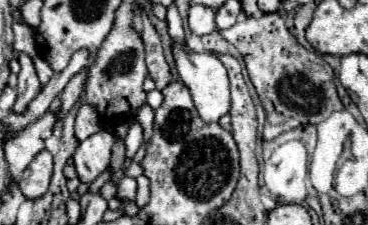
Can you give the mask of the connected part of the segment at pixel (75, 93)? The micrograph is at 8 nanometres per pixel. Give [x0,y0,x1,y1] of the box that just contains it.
[59,69,87,117]

